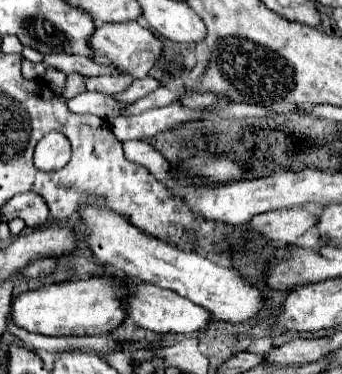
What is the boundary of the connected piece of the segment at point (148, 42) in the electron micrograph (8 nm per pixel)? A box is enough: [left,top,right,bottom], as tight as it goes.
[90,21,164,77]

